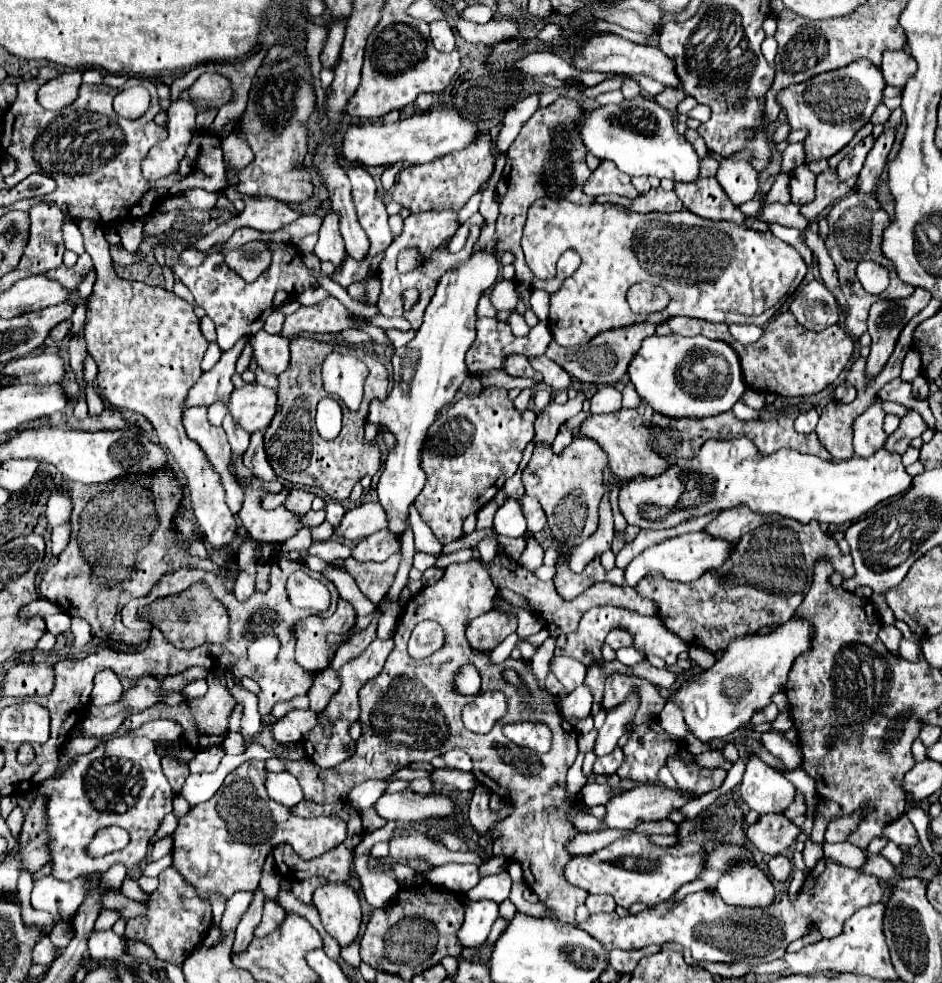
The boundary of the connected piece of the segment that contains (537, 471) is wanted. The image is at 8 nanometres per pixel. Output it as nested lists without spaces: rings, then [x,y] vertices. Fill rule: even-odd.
[[[586,436],[576,438],[562,454],[552,452],[552,444],[536,444],[534,456],[522,472],[526,494],[536,498],[546,516],[550,534],[560,546],[572,548],[590,538],[598,528],[598,504],[604,496],[602,468],[608,464],[606,452],[596,440]]]

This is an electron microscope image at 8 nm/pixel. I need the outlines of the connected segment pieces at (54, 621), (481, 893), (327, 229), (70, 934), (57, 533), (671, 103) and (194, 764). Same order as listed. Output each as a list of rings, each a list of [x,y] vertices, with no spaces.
[[[54,614],[54,616],[46,616],[46,630],[52,632],[54,636],[66,632],[70,628],[70,616],[66,614]]]
[[[500,872],[496,876],[484,876],[478,886],[474,886],[472,890],[466,892],[466,896],[474,902],[478,900],[494,900],[496,904],[502,904],[504,900],[508,900],[510,894],[510,886],[512,880],[508,876],[508,872]]]
[[[334,212],[326,214],[322,228],[320,228],[320,238],[314,248],[314,254],[320,260],[332,262],[336,268],[342,266],[346,252],[344,252],[344,240],[340,236],[340,228],[338,228],[338,214],[334,214]]]
[[[58,922],[52,932],[48,935],[54,946],[59,948],[66,948],[71,939],[74,937],[74,926],[70,922]]]
[[[69,523],[56,526],[52,530],[52,553],[58,557],[67,546],[70,539],[71,527]]]
[[[664,88],[664,92],[660,92],[660,94],[656,94],[656,102],[660,104],[660,106],[664,106],[666,110],[670,110],[670,112],[676,112],[676,106],[678,106],[678,102],[684,98],[686,94],[684,94],[684,90],[678,90],[678,88]]]
[[[214,746],[210,750],[200,750],[192,762],[190,762],[190,772],[214,772],[224,756],[222,746]]]

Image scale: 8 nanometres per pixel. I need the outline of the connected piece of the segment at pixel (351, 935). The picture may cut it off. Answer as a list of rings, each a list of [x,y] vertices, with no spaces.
[[[326,882],[314,890],[312,904],[320,912],[326,932],[340,942],[350,944],[358,938],[362,926],[362,906],[348,884]]]

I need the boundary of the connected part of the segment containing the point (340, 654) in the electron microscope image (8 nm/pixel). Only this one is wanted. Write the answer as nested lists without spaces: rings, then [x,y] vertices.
[[[372,620],[372,624],[370,624],[366,630],[354,634],[352,640],[348,640],[346,644],[342,644],[342,646],[338,648],[334,660],[332,660],[332,668],[334,668],[334,670],[340,670],[342,664],[346,664],[348,660],[360,656],[360,654],[366,650],[366,646],[377,638],[377,625],[378,620]]]

